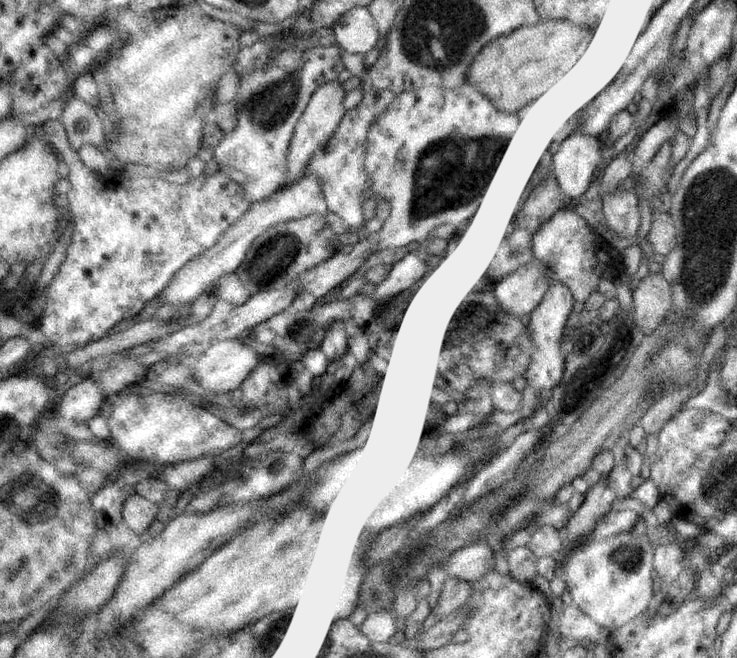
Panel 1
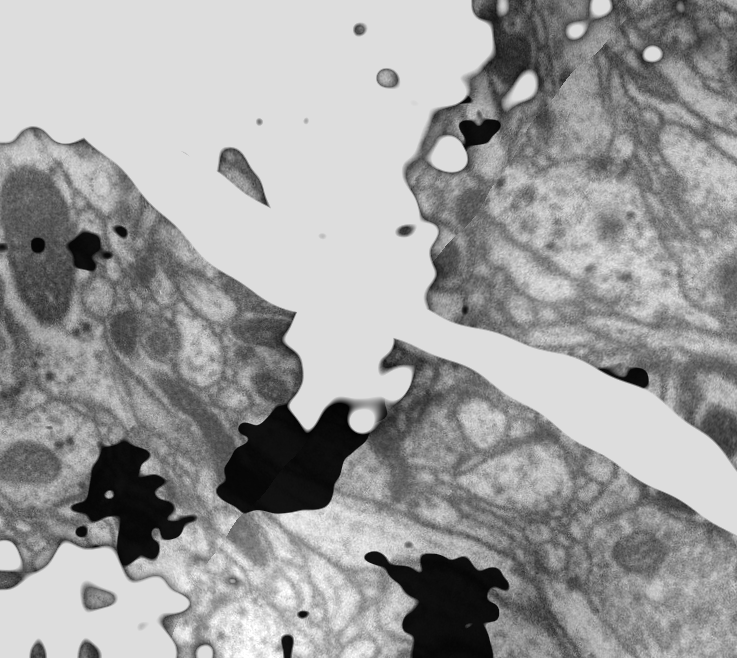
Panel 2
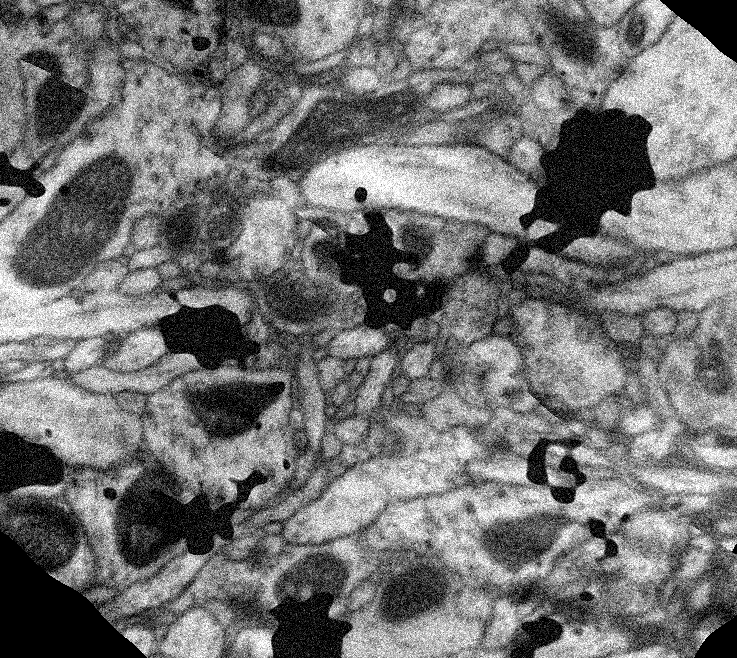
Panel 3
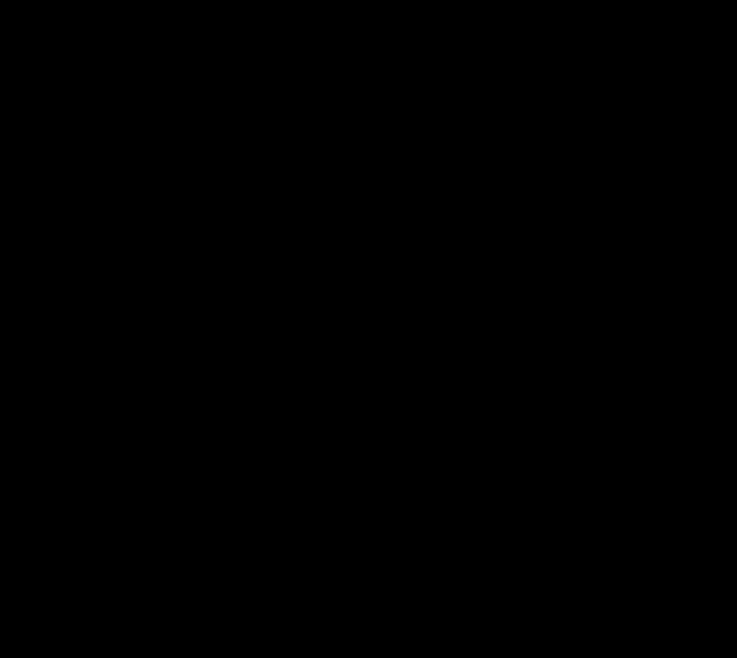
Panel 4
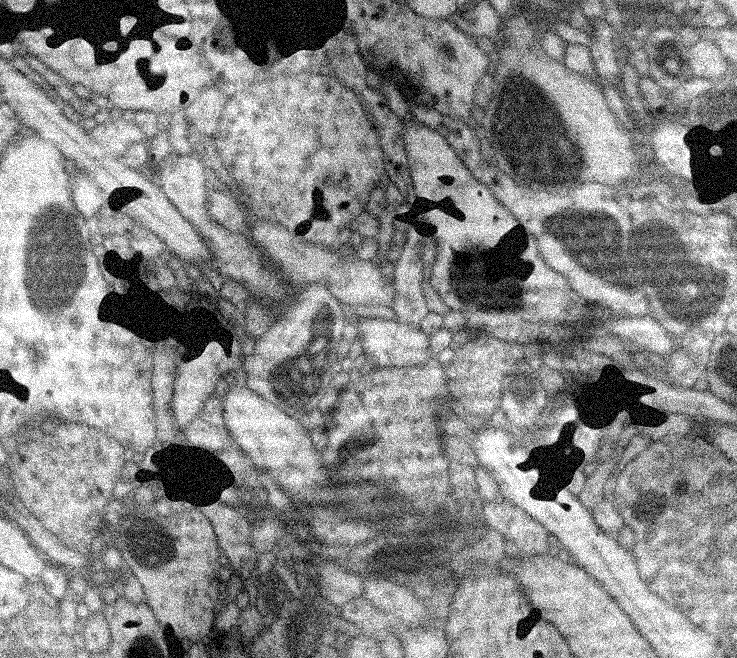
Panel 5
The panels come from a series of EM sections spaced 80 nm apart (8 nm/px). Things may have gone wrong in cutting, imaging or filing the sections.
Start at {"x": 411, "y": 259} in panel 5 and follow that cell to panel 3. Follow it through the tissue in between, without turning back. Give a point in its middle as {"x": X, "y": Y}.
{"x": 380, "y": 372}

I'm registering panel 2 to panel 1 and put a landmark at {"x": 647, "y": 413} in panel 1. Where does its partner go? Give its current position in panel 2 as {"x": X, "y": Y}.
{"x": 104, "y": 405}

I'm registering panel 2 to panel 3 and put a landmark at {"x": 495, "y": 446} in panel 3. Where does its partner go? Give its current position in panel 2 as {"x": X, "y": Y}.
{"x": 531, "y": 309}

